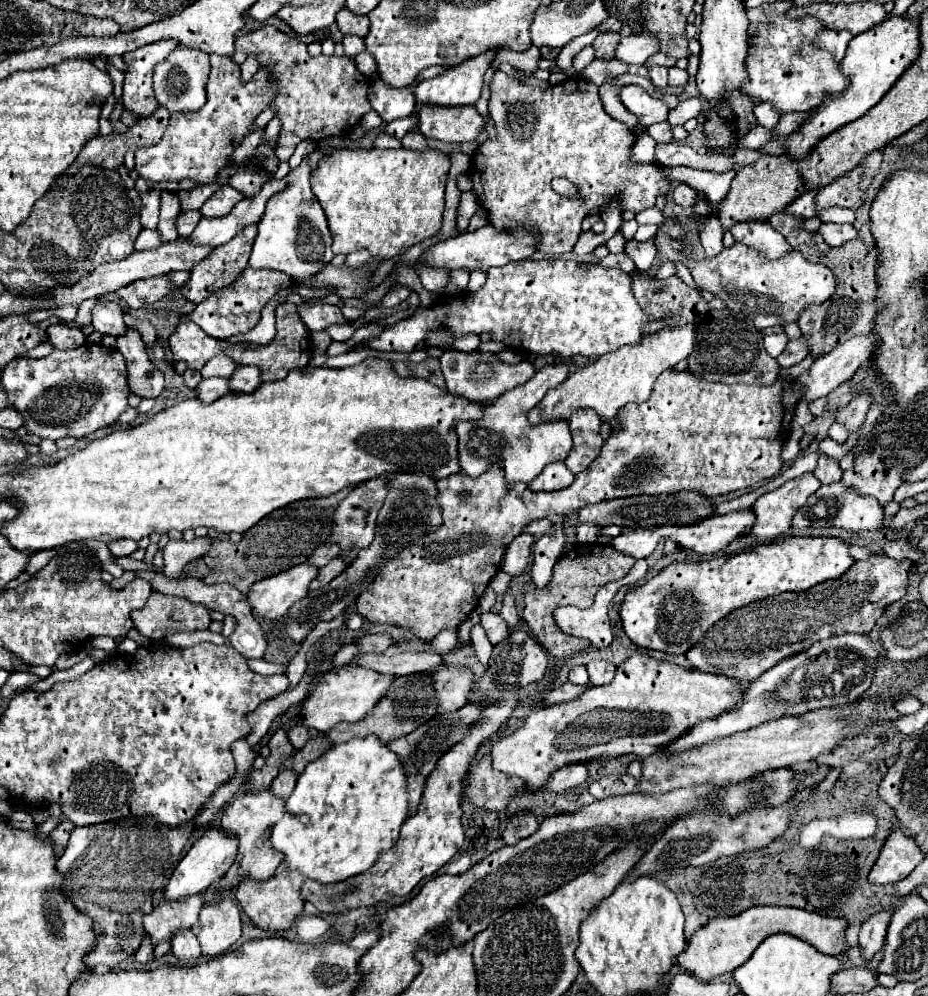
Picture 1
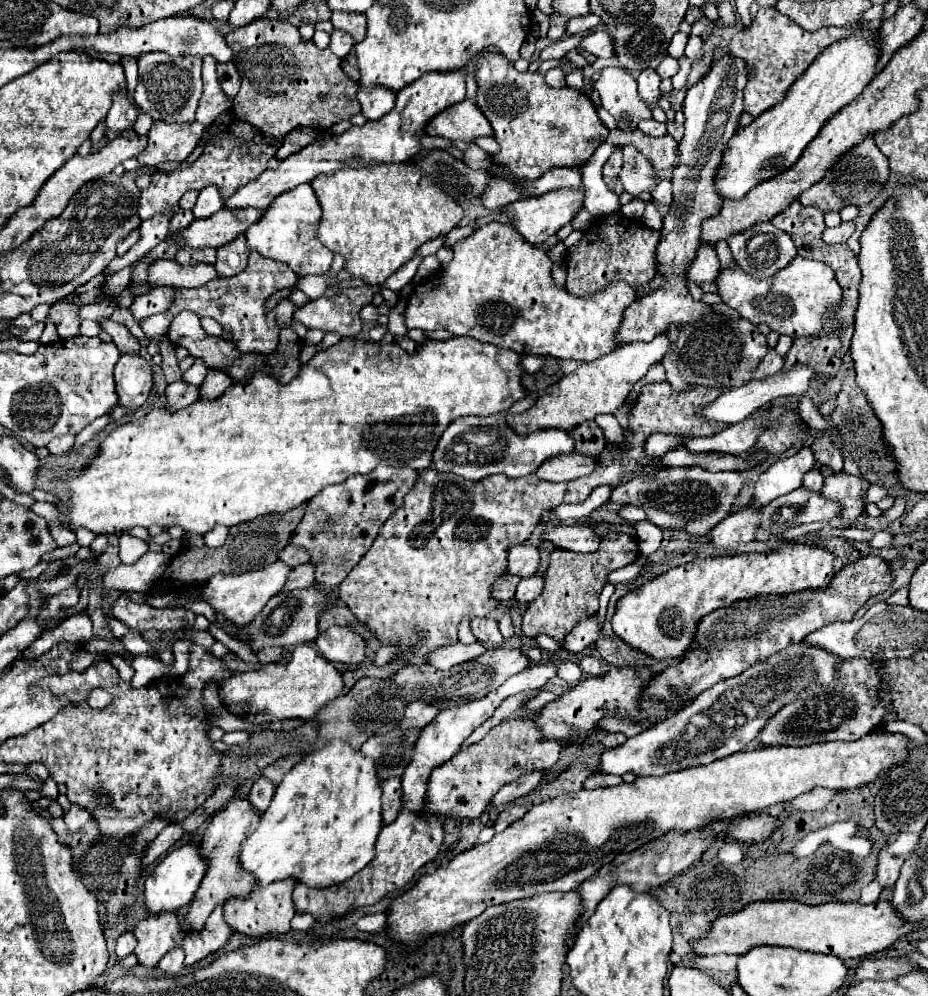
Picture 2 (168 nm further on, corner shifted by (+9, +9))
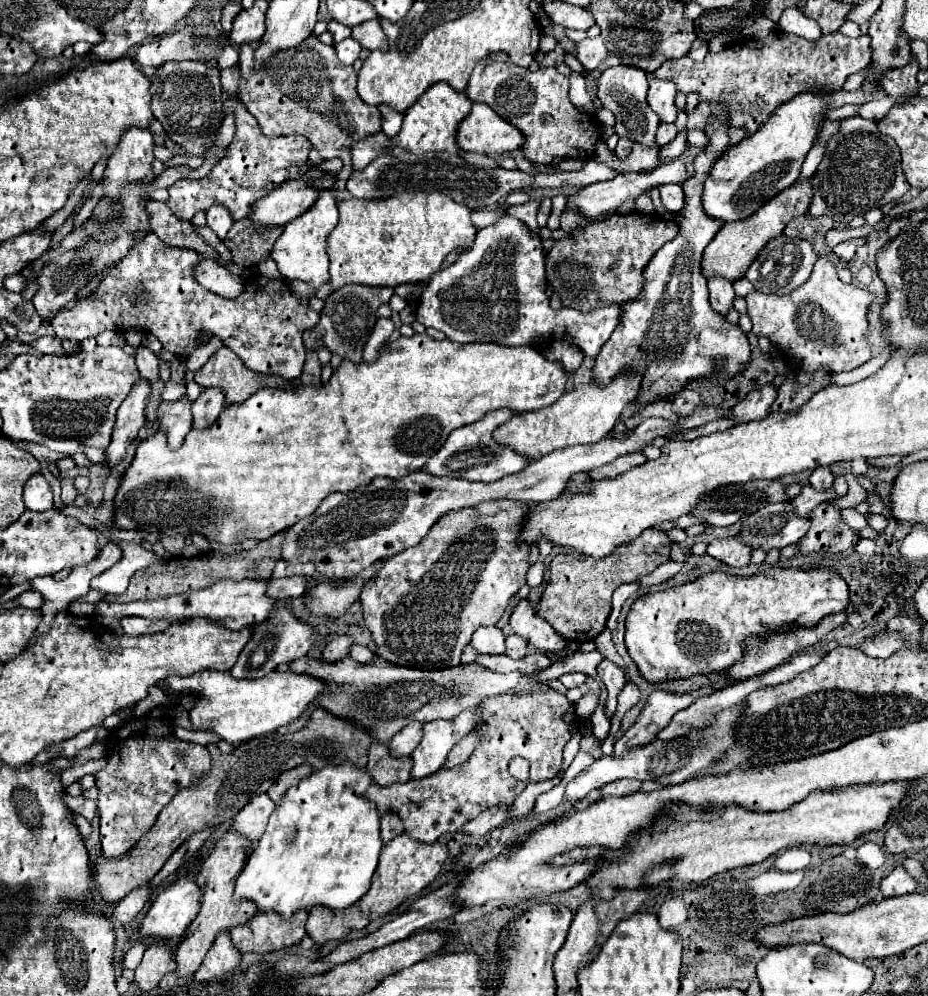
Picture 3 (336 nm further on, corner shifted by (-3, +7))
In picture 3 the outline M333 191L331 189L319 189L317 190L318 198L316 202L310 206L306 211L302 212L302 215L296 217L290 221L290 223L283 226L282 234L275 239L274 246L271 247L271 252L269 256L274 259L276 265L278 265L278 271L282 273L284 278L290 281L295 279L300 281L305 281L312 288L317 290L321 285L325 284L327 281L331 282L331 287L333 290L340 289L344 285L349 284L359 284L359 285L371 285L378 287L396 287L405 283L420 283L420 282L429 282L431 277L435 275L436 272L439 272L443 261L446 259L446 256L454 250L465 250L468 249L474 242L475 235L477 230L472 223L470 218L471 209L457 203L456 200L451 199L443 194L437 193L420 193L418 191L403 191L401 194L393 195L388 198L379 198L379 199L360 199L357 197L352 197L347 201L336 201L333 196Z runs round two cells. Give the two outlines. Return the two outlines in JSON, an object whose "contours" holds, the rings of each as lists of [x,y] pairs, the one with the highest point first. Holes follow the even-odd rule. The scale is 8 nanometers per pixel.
{"contours":[[[[331,189],[317,190],[318,198],[302,215],[283,226],[282,234],[275,239],[269,256],[278,265],[278,271],[290,281],[305,281],[317,290],[330,279],[330,258],[326,249],[326,237],[336,227],[339,220],[337,201]]],[[[413,190],[379,199],[353,196],[347,201],[338,201],[337,209],[338,223],[326,237],[326,249],[330,258],[329,281],[333,290],[349,284],[394,288],[405,283],[427,283],[439,272],[446,256],[454,250],[468,249],[477,233],[470,218],[471,209],[443,194]]]]}

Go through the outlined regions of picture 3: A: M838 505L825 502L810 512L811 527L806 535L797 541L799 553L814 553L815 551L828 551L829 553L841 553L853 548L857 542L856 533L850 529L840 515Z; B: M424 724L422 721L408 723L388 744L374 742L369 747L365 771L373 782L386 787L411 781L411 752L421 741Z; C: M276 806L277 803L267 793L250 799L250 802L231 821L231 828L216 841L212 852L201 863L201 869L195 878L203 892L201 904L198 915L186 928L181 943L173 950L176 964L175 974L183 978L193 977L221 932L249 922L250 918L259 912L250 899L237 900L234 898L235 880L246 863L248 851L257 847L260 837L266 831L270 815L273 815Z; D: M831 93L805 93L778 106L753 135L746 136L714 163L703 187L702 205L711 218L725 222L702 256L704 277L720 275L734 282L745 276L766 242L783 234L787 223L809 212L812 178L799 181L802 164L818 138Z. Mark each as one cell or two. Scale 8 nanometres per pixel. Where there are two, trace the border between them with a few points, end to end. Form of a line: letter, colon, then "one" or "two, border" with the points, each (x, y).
A: one
B: two, border (388, 744), (389, 751), (395, 757), (410, 756)
C: two, border (231, 828), (241, 832), (250, 841), (248, 850)
D: two, border (798, 180), (777, 192), (749, 217), (725, 222)

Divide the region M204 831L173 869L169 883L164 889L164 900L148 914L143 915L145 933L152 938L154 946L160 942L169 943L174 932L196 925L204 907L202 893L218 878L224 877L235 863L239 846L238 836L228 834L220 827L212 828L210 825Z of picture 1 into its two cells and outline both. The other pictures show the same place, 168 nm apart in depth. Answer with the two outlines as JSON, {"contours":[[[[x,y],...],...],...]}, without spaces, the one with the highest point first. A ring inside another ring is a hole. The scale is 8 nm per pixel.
{"contours":[[[[210,825],[204,831],[173,869],[169,883],[164,889],[164,899],[179,900],[190,894],[203,893],[218,878],[224,877],[235,863],[239,846],[238,836],[228,834],[220,827],[212,828]]],[[[202,893],[179,900],[164,899],[143,915],[145,933],[152,938],[154,946],[160,942],[169,943],[174,932],[196,925],[204,907],[203,901]]]]}

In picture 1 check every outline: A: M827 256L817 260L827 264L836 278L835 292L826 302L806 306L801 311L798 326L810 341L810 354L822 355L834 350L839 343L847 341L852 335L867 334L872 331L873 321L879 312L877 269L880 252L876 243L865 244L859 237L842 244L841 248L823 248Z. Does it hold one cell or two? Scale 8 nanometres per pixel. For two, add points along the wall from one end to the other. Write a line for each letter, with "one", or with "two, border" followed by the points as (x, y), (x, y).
A: one

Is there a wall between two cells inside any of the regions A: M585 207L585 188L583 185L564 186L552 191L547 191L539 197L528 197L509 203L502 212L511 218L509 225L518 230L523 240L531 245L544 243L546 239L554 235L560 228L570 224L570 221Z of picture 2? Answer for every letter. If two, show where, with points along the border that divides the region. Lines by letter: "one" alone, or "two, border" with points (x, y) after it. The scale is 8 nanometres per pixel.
A: one

